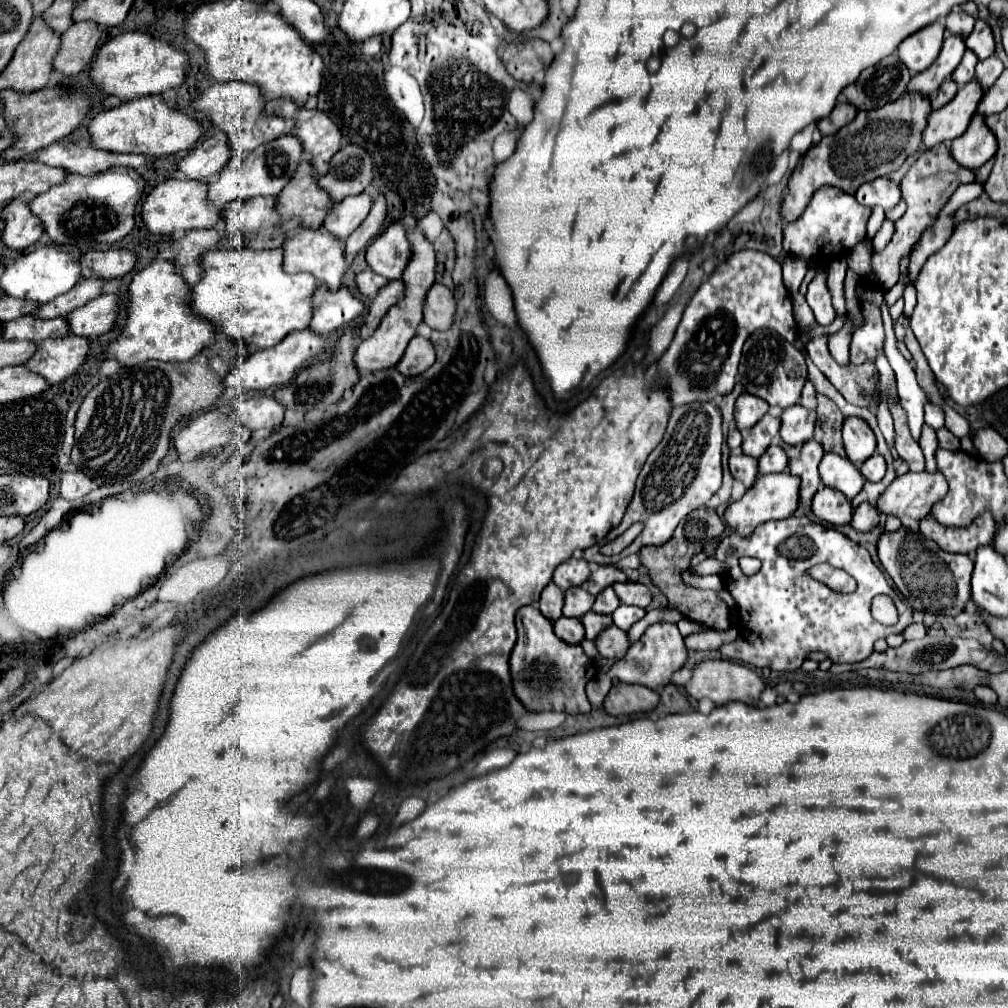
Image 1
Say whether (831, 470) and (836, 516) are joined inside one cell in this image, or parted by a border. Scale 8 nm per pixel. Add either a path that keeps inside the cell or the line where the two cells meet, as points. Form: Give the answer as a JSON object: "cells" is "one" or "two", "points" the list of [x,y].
{"cells":"two","points":[[821,485],[827,486],[829,489],[836,489],[839,493],[844,494],[844,496],[851,501]]}

